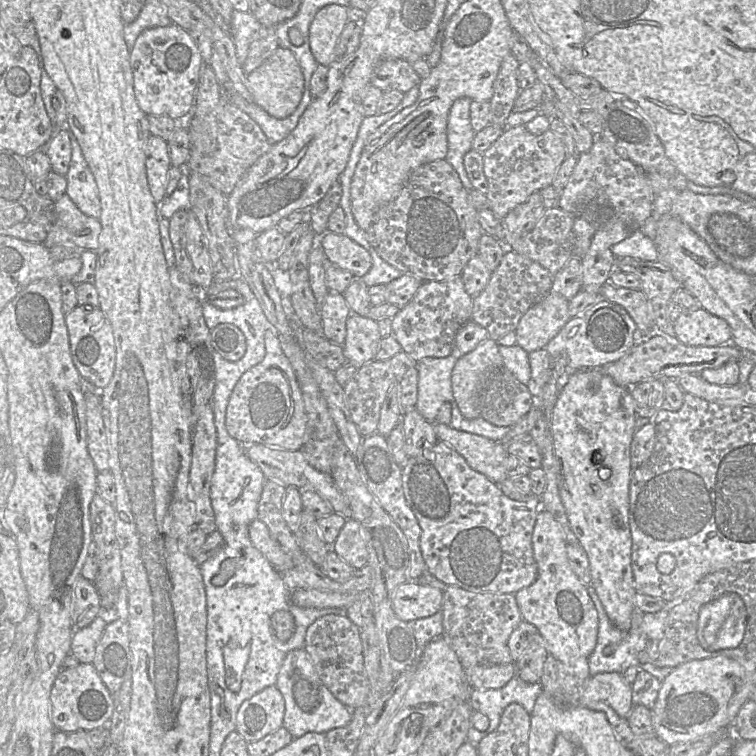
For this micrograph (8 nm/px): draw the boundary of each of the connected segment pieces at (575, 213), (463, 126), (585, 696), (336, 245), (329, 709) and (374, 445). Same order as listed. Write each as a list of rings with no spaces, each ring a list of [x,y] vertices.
[[[596,139],[589,151],[577,155],[577,163],[560,193],[558,208],[575,218],[589,222],[595,229],[587,253],[580,259],[582,289],[600,295],[604,284],[616,269],[618,259],[612,254],[613,245],[641,229],[652,214],[653,192],[646,172],[626,158],[622,158],[611,144]]]
[[[461,97],[452,104],[447,121],[448,151],[446,160],[458,173],[463,186],[468,190],[474,189],[464,168],[464,156],[472,149],[475,131],[470,120],[471,99]]]
[[[616,672],[590,675],[582,687],[578,706],[587,707],[600,702],[612,708],[621,718],[627,718],[634,706],[631,684]]]
[[[325,231],[317,238],[328,263],[350,271],[355,278],[364,276],[372,265],[370,253],[344,233]]]
[[[303,648],[292,650],[286,655],[275,686],[285,700],[283,726],[294,738],[308,732],[325,734],[334,728],[346,726],[352,719],[352,709],[341,703],[324,685]]]
[[[379,433],[363,437],[357,453],[353,457],[366,487],[406,537],[410,558],[408,580],[415,581],[424,574],[428,574],[420,549],[421,527],[405,500],[402,490],[401,468],[395,460],[386,438]]]

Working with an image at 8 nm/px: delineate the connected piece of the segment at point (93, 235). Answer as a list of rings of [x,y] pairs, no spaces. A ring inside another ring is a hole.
[[[64,193],[55,201],[54,223],[42,244],[47,249],[64,244],[81,250],[96,250],[101,229],[98,219],[82,213]]]

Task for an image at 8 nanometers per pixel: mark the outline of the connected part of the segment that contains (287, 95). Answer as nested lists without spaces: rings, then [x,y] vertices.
[[[276,49],[257,69],[247,74],[247,88],[252,100],[271,116],[284,119],[290,116],[301,102],[305,83],[302,69],[292,51]]]

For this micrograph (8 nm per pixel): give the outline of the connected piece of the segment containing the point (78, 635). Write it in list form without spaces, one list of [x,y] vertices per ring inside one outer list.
[[[98,616],[90,625],[75,629],[70,654],[82,664],[92,663],[96,647],[107,625],[108,622],[106,622],[105,618]]]

